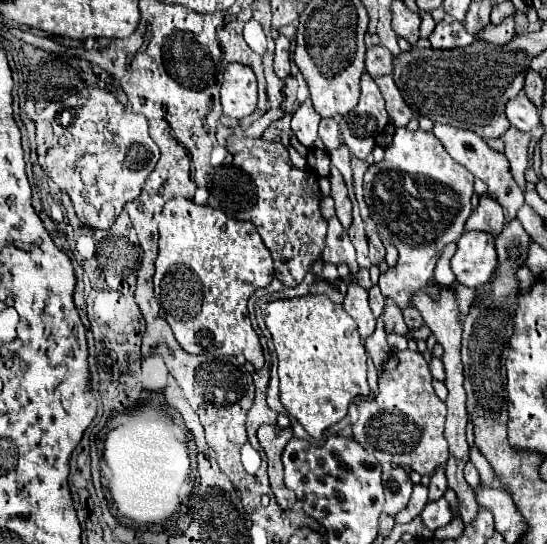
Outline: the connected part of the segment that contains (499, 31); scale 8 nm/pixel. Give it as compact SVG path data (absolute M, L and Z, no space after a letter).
M505 18L499 26L489 24L485 30L481 30L481 34L477 34L477 38L487 40L491 44L499 44L499 46L509 42L513 36L515 36L513 34L513 18Z

